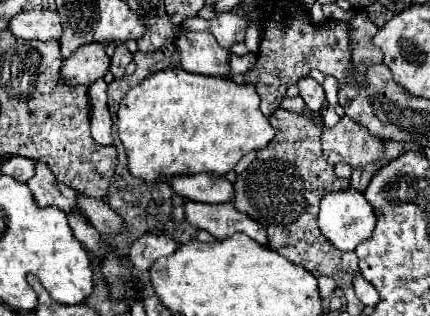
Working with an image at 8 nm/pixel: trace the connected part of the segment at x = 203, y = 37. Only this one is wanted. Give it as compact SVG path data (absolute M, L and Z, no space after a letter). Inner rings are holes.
M180 28L174 40L174 48L180 56L180 66L186 72L206 76L230 76L230 54L218 46L210 32L184 32Z

